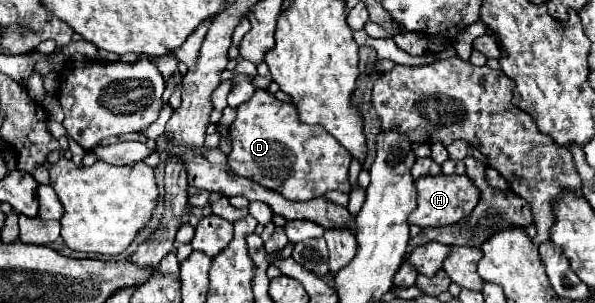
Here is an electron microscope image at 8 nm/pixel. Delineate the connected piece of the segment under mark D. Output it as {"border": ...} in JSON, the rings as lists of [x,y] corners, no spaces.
{"border":[[[256,89],[252,99],[238,107],[238,117],[230,127],[230,139],[230,169],[266,189],[278,191],[290,201],[308,201],[328,191],[350,193],[350,153],[330,133],[322,131],[322,127],[300,123],[294,105],[278,101],[266,89]]]}

